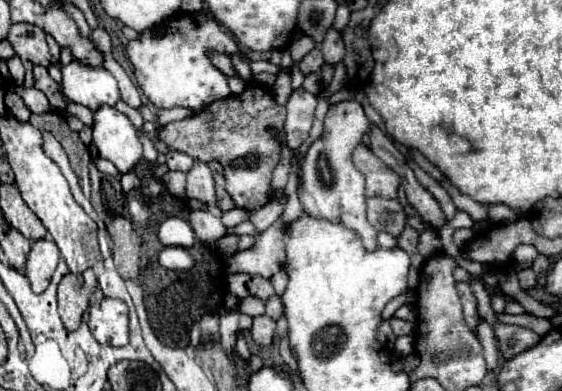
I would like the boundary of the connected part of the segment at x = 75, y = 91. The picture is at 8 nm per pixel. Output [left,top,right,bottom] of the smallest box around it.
[62,59,120,111]

